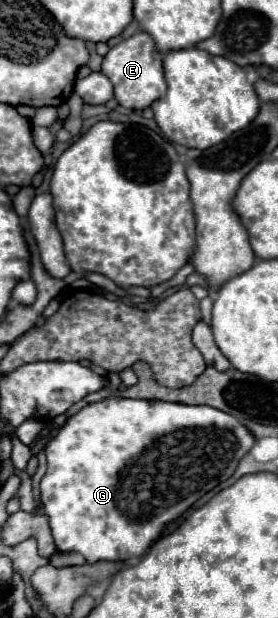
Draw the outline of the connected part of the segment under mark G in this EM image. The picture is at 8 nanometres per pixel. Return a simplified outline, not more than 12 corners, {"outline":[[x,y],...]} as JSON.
{"outline":[[115,395],[45,449],[57,551],[141,557],[257,439]]}

